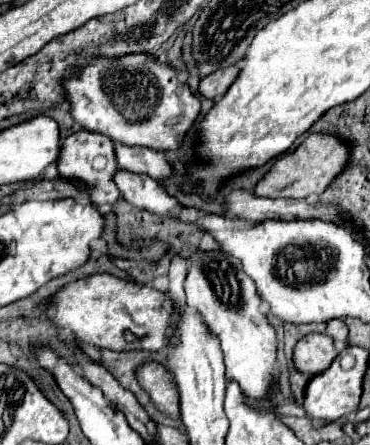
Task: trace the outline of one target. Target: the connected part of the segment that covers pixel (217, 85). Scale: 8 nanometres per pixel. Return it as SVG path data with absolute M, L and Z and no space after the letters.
M225 67L219 69L217 73L211 73L209 77L201 79L199 83L199 93L207 99L219 99L225 95L225 91L229 89L229 85L233 83L233 79L237 77L237 69L235 67Z

